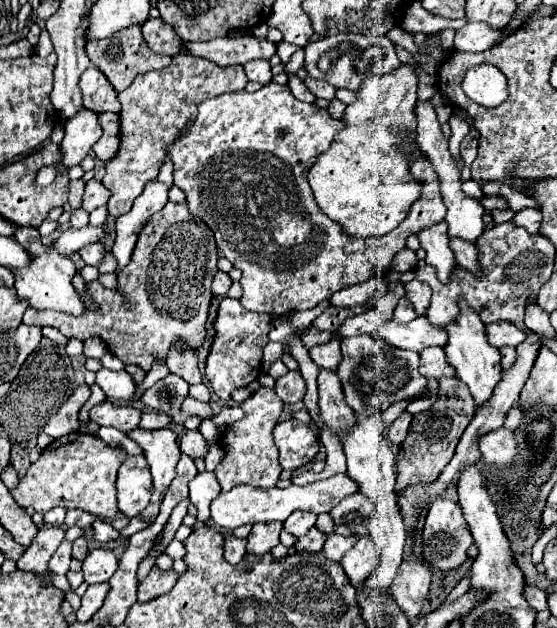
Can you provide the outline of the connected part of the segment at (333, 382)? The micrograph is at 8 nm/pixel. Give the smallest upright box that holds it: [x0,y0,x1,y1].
[318,369,354,433]

